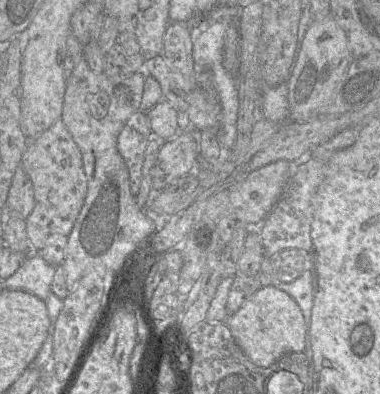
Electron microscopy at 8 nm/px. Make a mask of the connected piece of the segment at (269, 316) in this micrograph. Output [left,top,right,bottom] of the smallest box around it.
[226,286,305,367]

